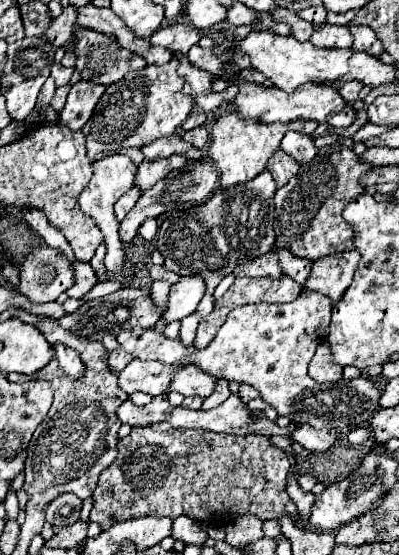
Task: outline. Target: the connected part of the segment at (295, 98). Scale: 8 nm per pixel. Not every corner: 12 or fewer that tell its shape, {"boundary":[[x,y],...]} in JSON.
{"boundary":[[243,82],[233,104],[243,118],[301,120],[349,128],[357,110],[331,86],[289,94]]}

